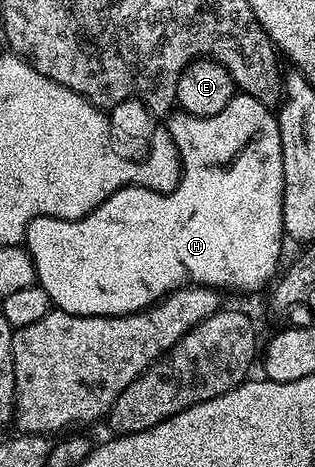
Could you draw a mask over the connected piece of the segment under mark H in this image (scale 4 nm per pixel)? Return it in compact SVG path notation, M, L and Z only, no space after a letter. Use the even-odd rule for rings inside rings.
M238 93L215 116L192 116L178 109L169 116L169 119L168 130L178 150L178 156L182 159L182 179L174 191L162 195L159 191L150 191L146 187L125 187L112 193L108 201L104 201L99 207L92 209L92 213L84 217L57 219L41 215L33 219L26 227L24 246L34 262L37 286L42 287L44 293L48 293L51 304L57 310L67 311L73 315L133 315L145 311L147 307L155 306L173 291L179 291L182 287L193 285L215 289L231 287L234 291L258 291L266 282L269 284L275 278L279 270L278 262L282 259L282 239L284 240L282 229L284 157L280 153L280 129L277 114L260 101L256 101L256 97Z

